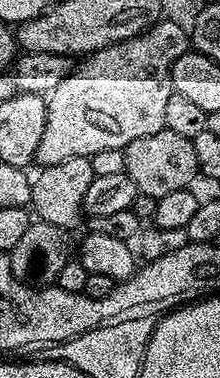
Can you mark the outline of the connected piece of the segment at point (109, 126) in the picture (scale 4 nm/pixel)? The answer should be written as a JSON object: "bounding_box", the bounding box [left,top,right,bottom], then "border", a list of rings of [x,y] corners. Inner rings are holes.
{"bounding_box":[36,17,191,167],"border":[[[163,17],[144,33],[128,41],[120,41],[85,56],[83,67],[75,66],[56,89],[45,96],[48,121],[44,125],[44,138],[36,149],[36,160],[42,167],[60,165],[71,157],[84,157],[100,153],[104,149],[125,149],[136,137],[149,137],[152,133],[166,130],[164,112],[168,97],[174,94],[172,65],[186,51],[191,50],[187,28],[174,19]]]}

